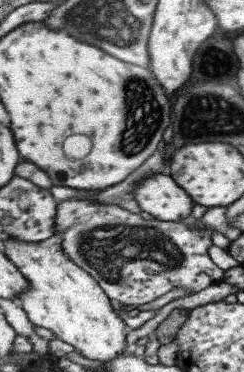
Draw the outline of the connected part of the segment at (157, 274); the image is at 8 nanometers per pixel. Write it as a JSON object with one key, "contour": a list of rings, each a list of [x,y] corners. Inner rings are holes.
{"contour":[[[63,200],[58,207],[57,236],[63,237],[63,251],[77,265],[94,275],[103,289],[124,305],[145,305],[163,297],[165,293],[183,287],[192,293],[199,293],[211,285],[217,285],[226,279],[226,271],[219,269],[211,257],[209,249],[213,247],[213,226],[200,222],[200,229],[181,221],[147,220],[139,214],[119,205],[99,205],[95,201]]]}

